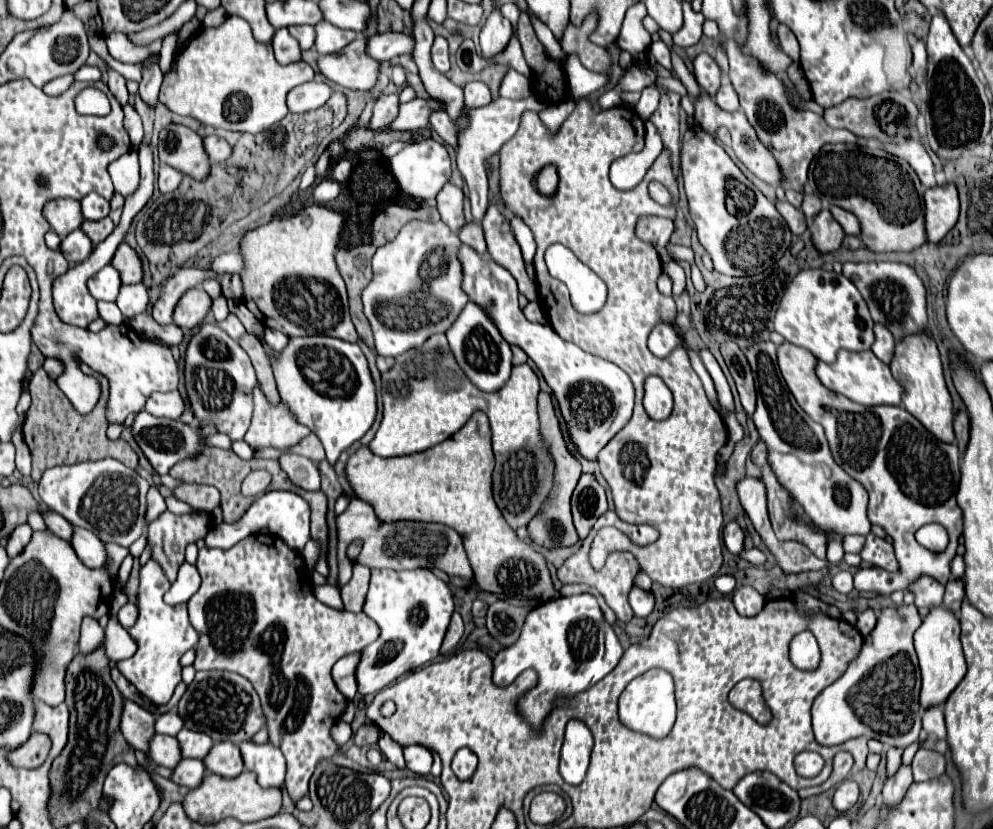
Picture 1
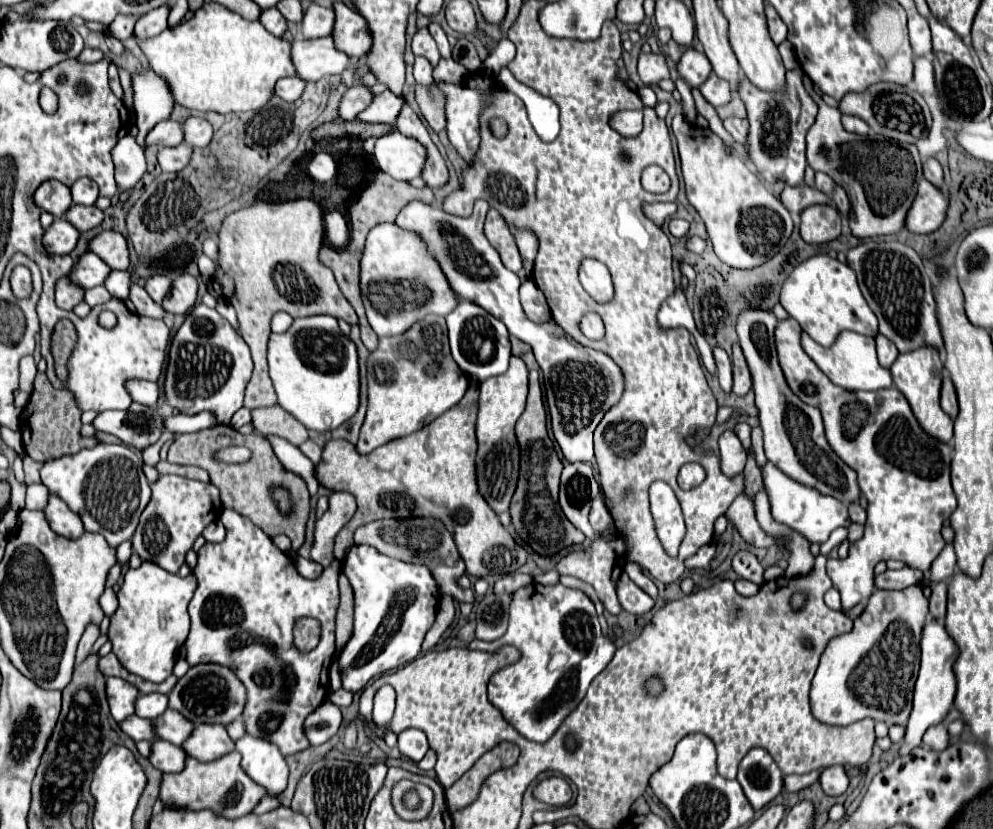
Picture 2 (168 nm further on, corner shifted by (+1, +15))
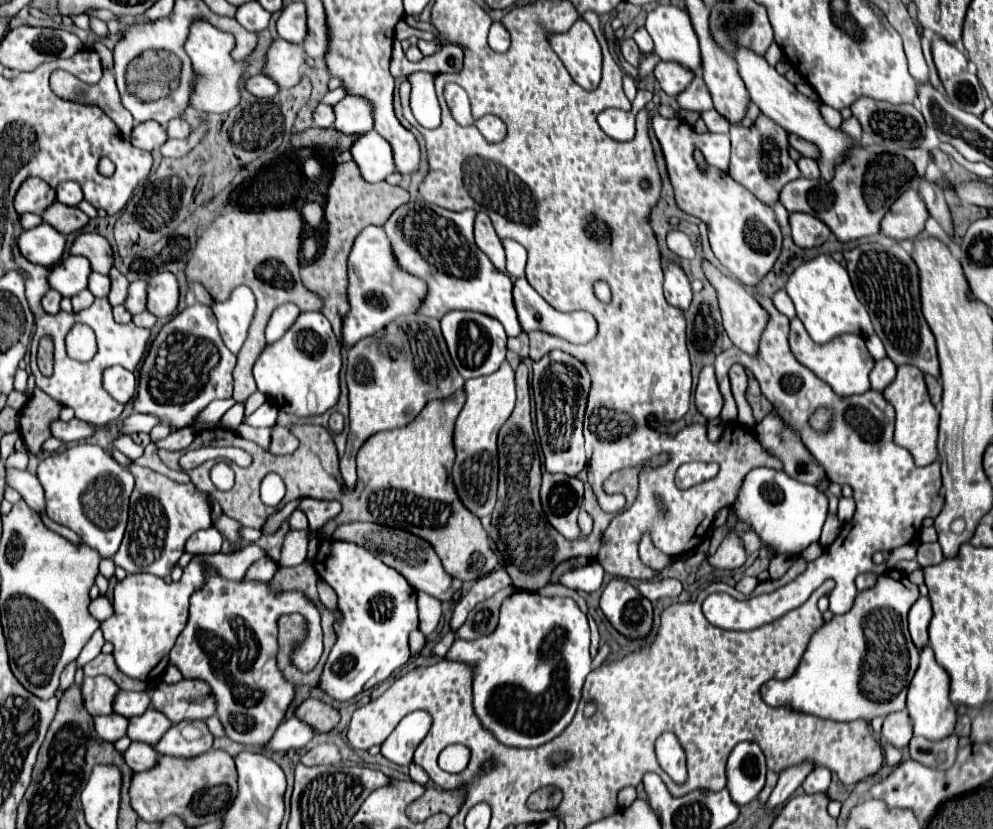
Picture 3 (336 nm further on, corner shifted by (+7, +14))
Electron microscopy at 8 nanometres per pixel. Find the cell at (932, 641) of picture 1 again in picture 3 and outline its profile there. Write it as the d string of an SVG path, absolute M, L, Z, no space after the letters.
M926 646L920 652L920 666L916 670L916 676L914 676L912 684L910 684L908 702L906 702L908 704L908 714L910 714L912 724L914 724L914 736L922 736L922 738L928 738L928 740L936 742L936 740L948 738L954 732L958 714L956 714L956 706L948 698L948 692L950 692L950 676L936 662L936 658L932 654L932 648Z

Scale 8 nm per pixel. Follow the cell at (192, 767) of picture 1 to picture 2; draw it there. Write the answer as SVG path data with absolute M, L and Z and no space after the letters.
M162 739L158 743L152 743L150 763L164 773L180 773L186 765L186 757L186 751L178 745L170 745Z

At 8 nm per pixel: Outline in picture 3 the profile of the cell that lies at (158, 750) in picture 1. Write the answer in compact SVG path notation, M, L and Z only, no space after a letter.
M120 714L94 716L94 730L106 742L116 742L118 738L126 736L126 726L128 726L128 720Z

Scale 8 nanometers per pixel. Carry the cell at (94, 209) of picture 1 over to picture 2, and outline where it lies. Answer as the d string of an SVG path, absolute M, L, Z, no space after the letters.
M88 177L78 179L70 189L72 189L72 201L78 205L94 205L100 195L98 185Z

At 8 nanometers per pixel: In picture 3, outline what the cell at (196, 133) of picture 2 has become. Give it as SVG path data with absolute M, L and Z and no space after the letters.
M174 118L168 122L168 138L186 138L190 134L190 126L182 118Z

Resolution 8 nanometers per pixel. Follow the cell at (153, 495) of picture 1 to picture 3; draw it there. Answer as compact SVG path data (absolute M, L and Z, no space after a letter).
M118 436L112 444L114 444L116 450L120 450L120 452L122 452L124 456L128 456L130 460L136 460L136 458L140 458L140 456L144 454L144 448L142 448L140 444L132 442L130 436Z

